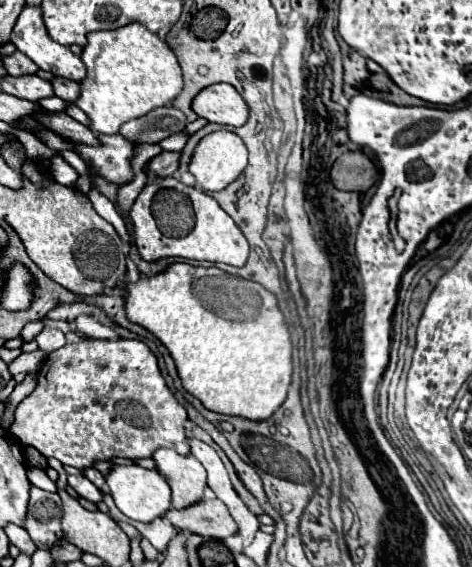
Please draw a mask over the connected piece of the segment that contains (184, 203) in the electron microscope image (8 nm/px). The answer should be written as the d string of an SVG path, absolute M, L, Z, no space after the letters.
M159 178L159 186L147 184L131 208L131 220L137 250L147 262L157 262L161 258L187 258L223 262L239 268L247 264L249 242L231 216L213 196L179 184L173 178Z

